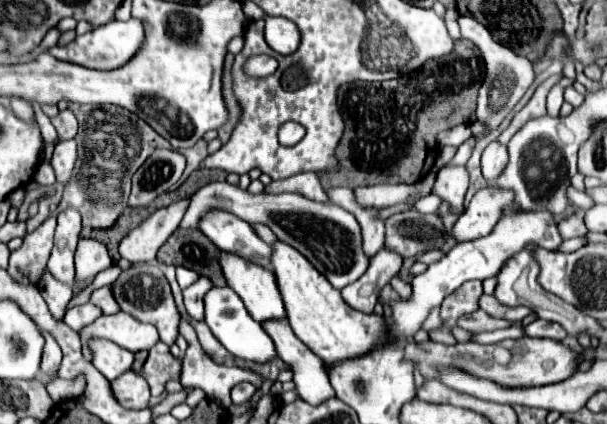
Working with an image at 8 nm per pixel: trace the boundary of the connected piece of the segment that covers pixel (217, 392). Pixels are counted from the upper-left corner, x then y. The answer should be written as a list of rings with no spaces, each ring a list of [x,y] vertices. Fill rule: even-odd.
[[[184,316],[180,318],[180,334],[182,334],[182,336],[186,338],[186,342],[188,342],[188,348],[186,348],[184,358],[182,358],[184,368],[182,368],[182,376],[180,376],[180,384],[182,384],[184,388],[202,388],[210,400],[214,400],[214,402],[216,402],[218,406],[222,406],[222,408],[228,408],[228,406],[230,406],[230,390],[232,390],[236,384],[240,384],[240,382],[246,380],[246,382],[254,384],[257,389],[262,385],[262,378],[251,370],[239,367],[220,366],[220,364],[212,362],[212,360],[206,356],[206,352],[202,350],[200,342],[198,342],[198,336],[196,336],[196,330],[190,326],[190,322],[188,322]]]

